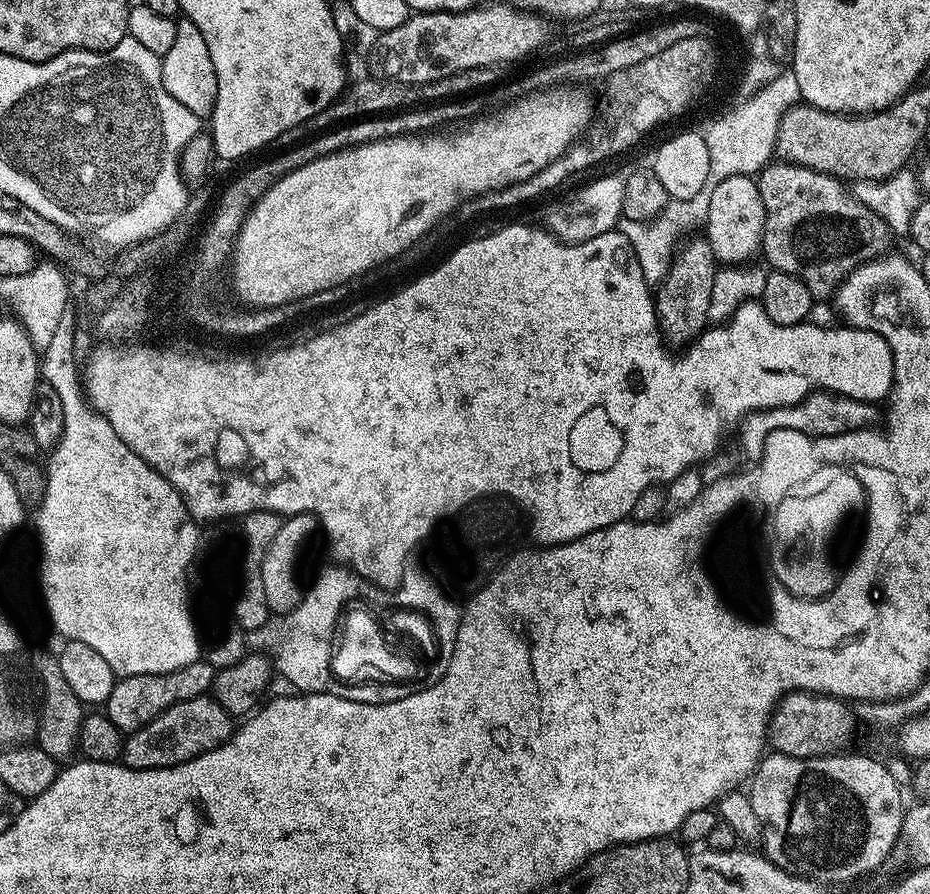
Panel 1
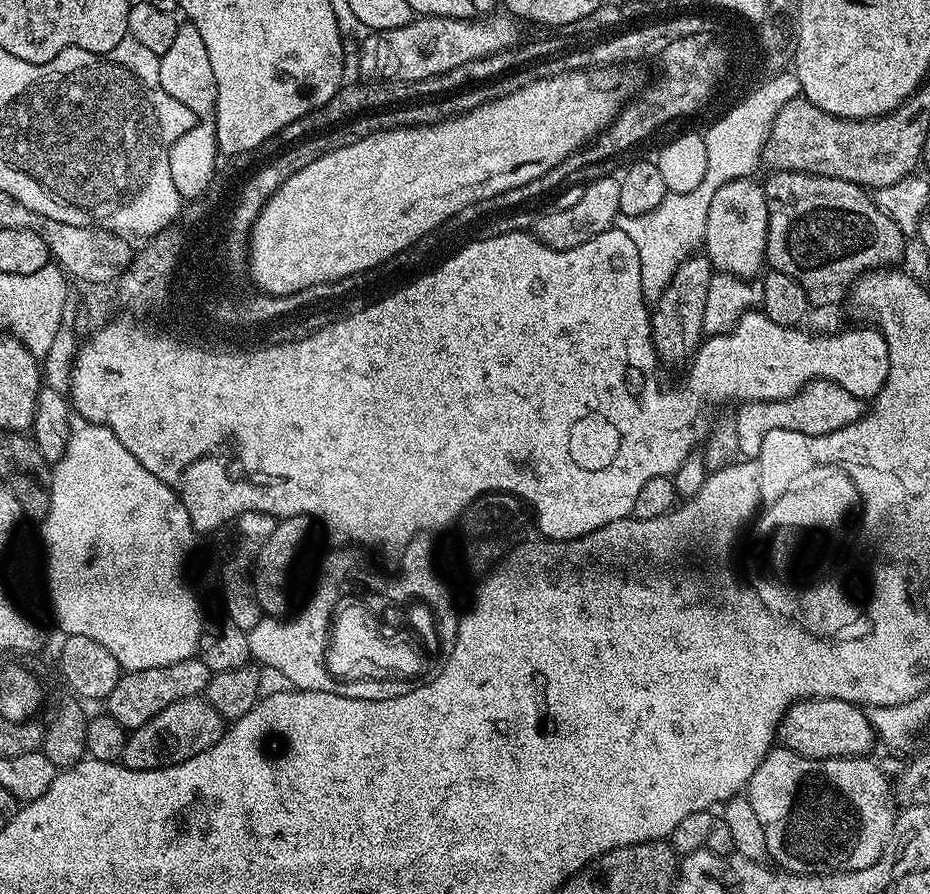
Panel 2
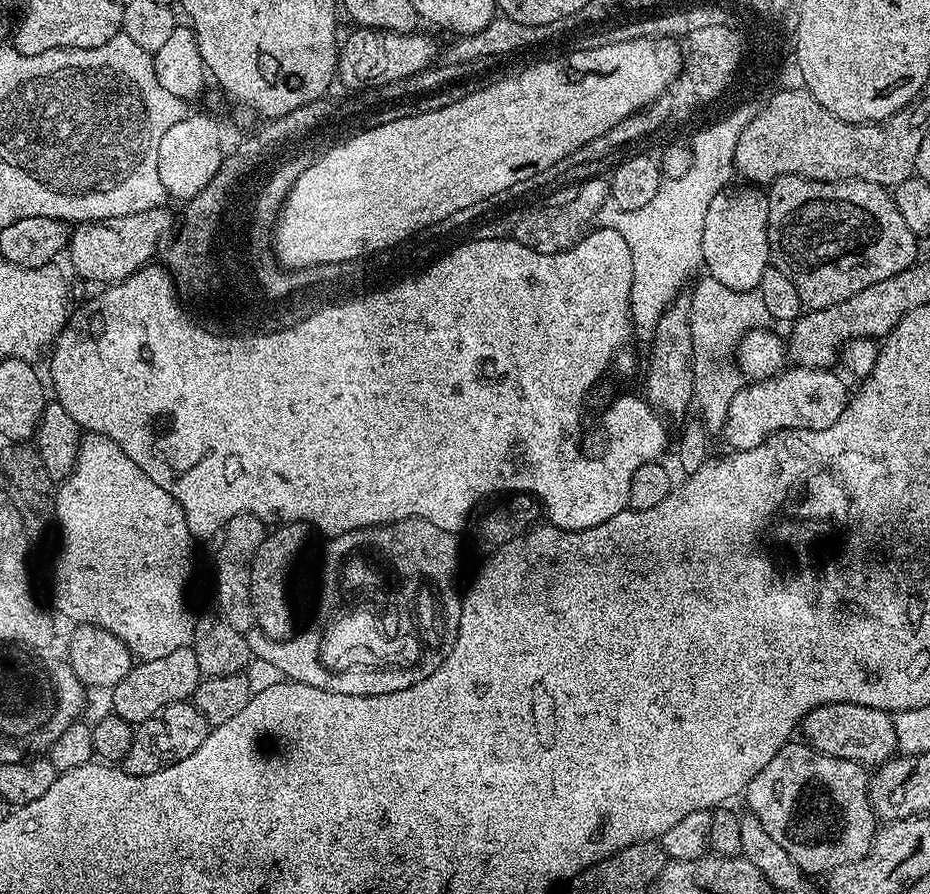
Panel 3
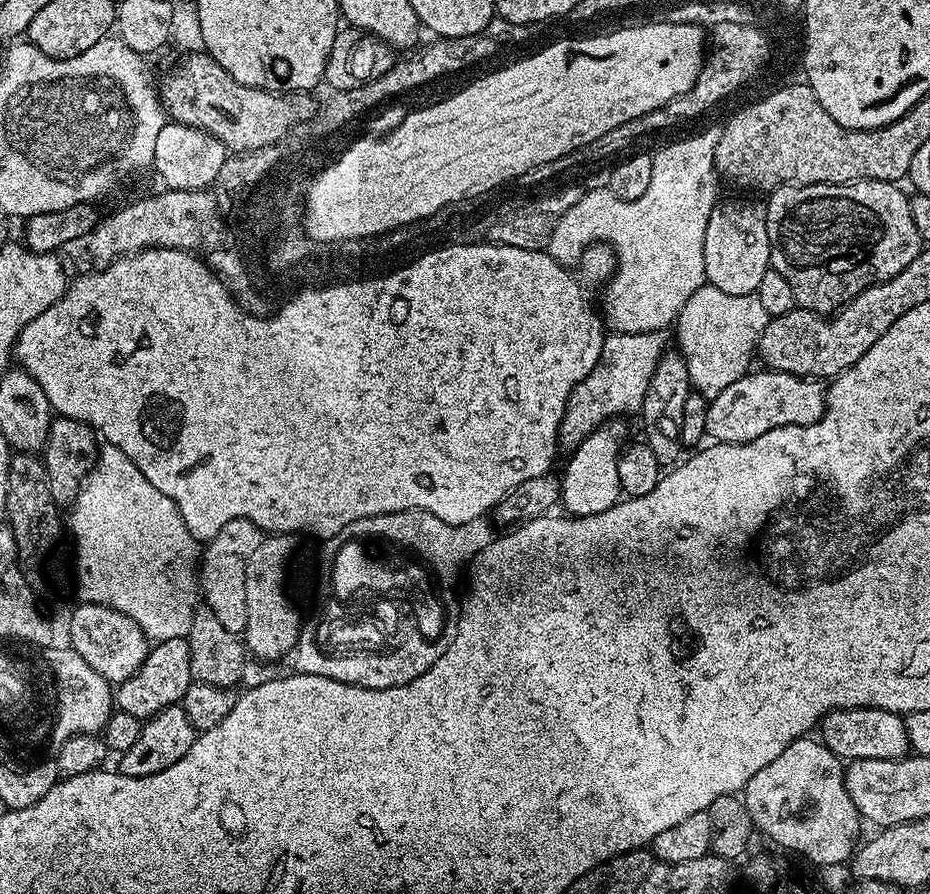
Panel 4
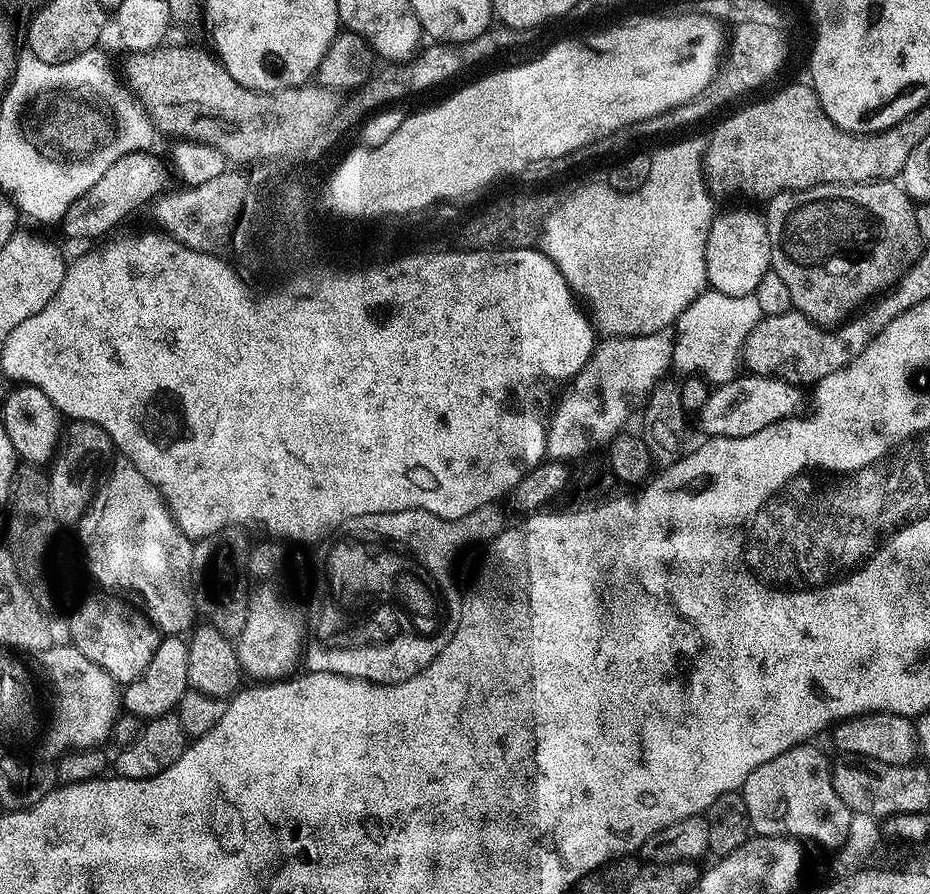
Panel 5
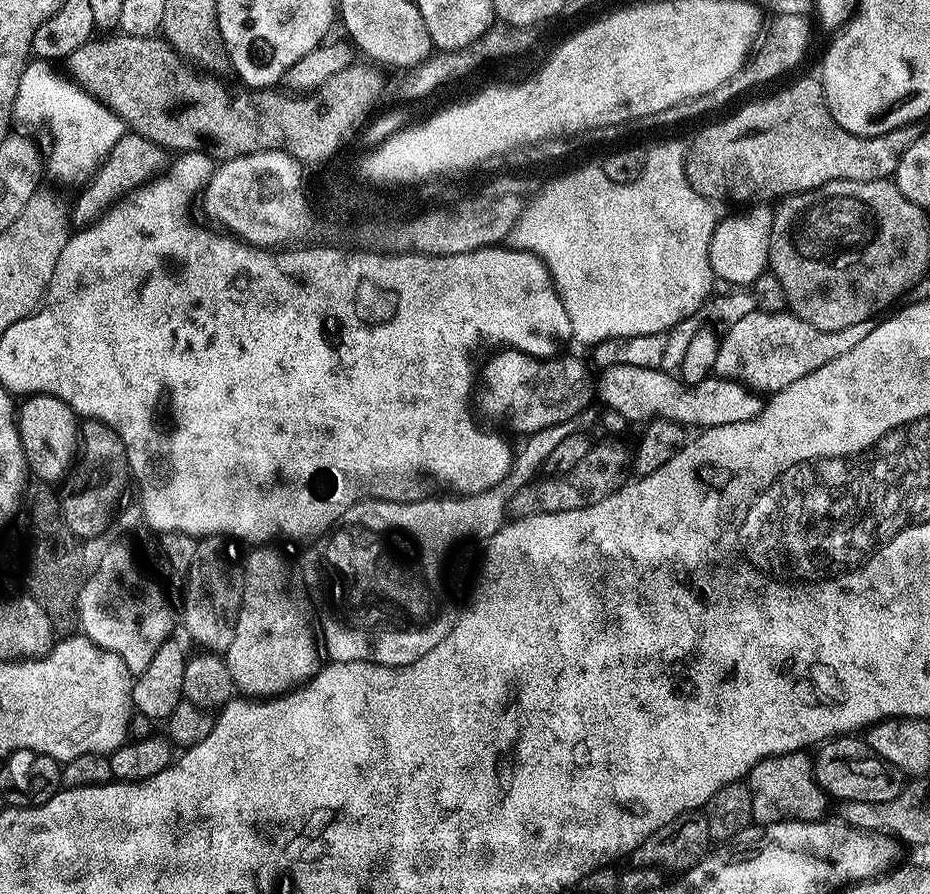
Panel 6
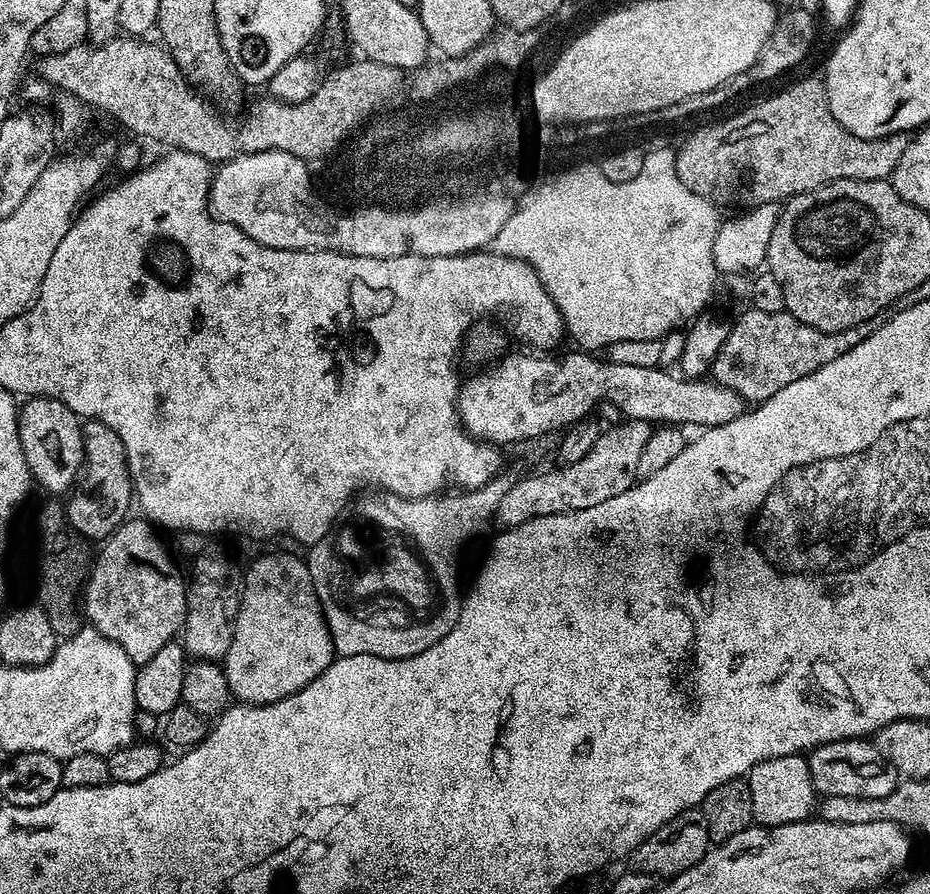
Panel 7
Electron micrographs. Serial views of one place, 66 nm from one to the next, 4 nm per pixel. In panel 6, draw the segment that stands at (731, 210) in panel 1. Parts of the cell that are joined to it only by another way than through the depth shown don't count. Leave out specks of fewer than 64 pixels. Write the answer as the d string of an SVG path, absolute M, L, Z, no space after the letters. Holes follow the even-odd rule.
M768 204L751 205L742 214L719 219L710 242L710 264L713 275L734 284L736 288L746 288L763 273L768 263L770 234L773 230L775 211Z

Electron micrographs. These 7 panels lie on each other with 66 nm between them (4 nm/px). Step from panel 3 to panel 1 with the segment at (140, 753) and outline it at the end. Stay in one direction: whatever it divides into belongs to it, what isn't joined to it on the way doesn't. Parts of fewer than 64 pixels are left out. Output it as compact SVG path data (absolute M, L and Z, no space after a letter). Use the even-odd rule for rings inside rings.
M208 694L190 698L186 702L170 706L137 732L127 733L122 762L126 767L138 770L178 766L222 746L232 737L233 731L233 717L215 698Z

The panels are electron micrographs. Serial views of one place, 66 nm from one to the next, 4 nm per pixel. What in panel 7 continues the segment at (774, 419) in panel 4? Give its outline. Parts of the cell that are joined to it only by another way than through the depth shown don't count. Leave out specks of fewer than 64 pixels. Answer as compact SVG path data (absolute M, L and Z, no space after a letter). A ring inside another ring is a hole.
M614 364L611 371L606 373L605 399L613 403L622 416L629 420L667 422L672 426L697 424L700 430L734 422L734 418L745 412L746 401L736 391L713 380L689 380L666 371L655 365Z

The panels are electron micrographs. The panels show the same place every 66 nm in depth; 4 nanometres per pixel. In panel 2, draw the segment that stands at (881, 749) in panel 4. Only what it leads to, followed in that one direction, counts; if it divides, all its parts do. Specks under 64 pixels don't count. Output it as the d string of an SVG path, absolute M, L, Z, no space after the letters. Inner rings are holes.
M838 699L795 702L780 720L777 737L783 747L814 760L864 758L871 753L868 751L878 744L876 730L868 720L868 712L863 707Z

